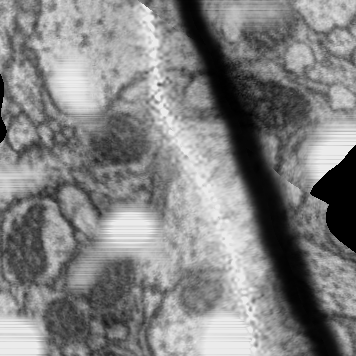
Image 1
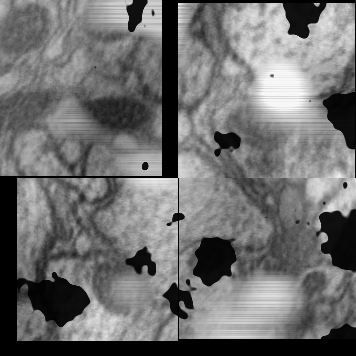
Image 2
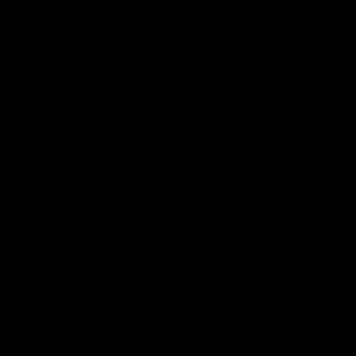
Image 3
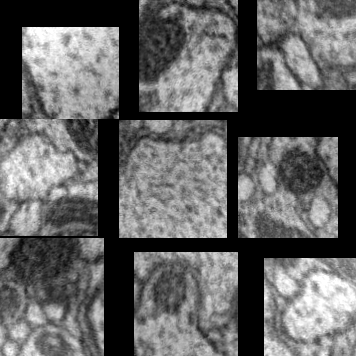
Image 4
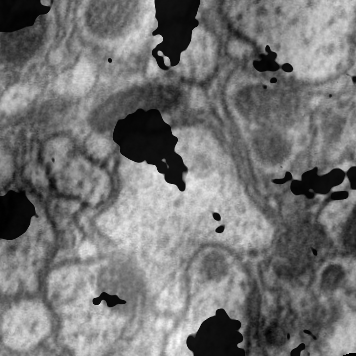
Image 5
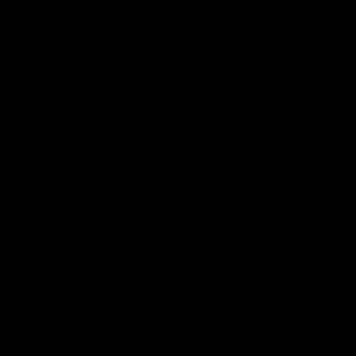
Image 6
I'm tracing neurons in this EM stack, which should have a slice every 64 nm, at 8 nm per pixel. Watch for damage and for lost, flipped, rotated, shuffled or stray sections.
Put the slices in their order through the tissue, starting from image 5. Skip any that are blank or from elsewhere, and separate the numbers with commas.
5, 2, 4, 1

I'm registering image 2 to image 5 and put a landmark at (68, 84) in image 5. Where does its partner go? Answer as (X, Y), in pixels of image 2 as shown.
(55, 80)

